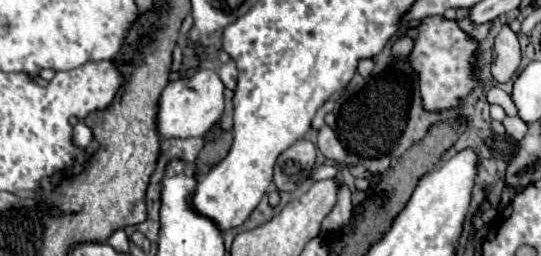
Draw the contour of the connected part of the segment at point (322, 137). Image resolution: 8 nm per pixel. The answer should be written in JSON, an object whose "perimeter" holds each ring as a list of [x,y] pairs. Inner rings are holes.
{"perimeter":[[[324,125],[320,131],[318,131],[318,141],[316,141],[318,149],[324,153],[324,157],[332,159],[332,161],[338,161],[338,163],[352,163],[354,157],[350,157],[344,147],[340,145],[340,141],[336,139],[332,127]]]}

